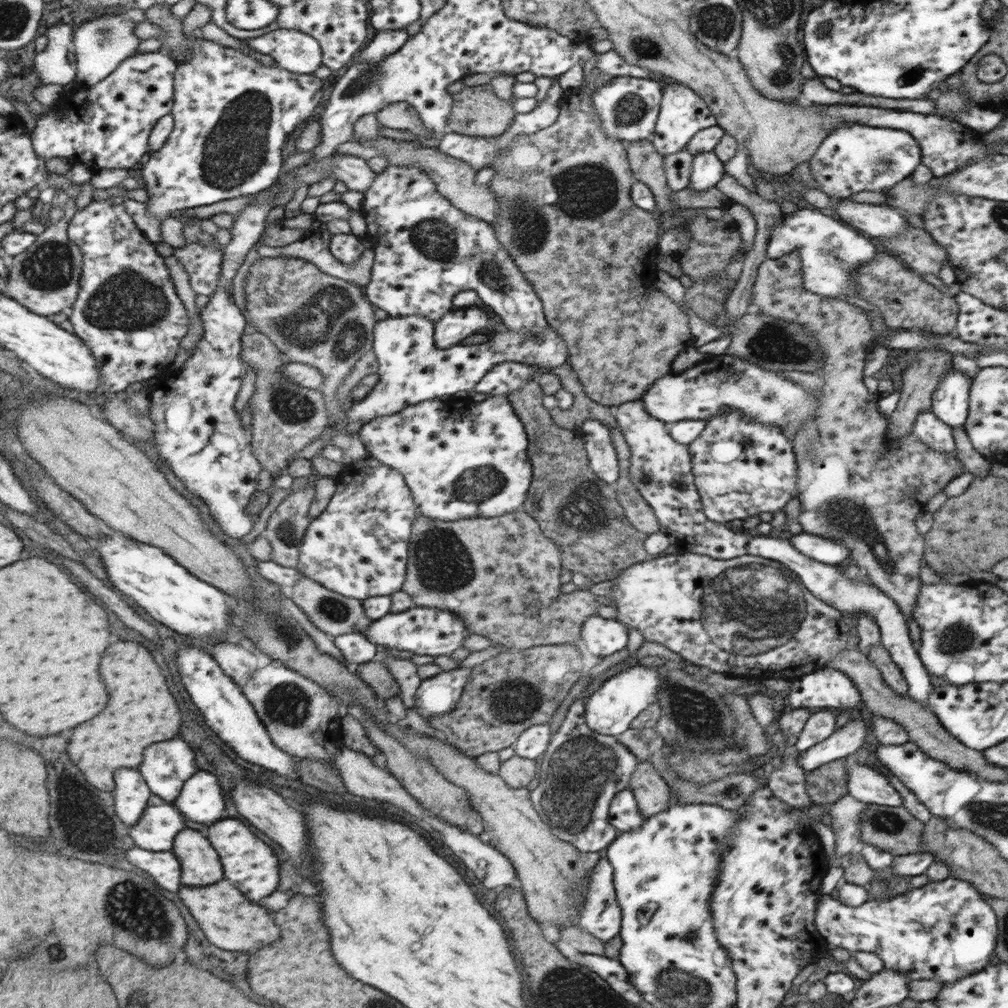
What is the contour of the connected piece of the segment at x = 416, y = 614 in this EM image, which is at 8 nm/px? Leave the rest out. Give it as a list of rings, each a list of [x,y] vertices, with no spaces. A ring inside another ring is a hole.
[[[413,607],[412,609],[397,614],[389,613],[387,616],[376,620],[364,633],[368,641],[380,648],[410,651],[416,655],[451,655],[455,650],[463,648],[464,638],[471,632],[465,624],[463,617],[452,612],[438,608]]]

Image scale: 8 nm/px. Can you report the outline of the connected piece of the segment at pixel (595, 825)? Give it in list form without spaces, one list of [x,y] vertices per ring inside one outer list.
[[[588,686],[572,702],[562,720],[560,729],[552,735],[540,764],[539,784],[531,791],[531,801],[536,812],[552,827],[560,840],[568,841],[582,852],[598,852],[608,848],[617,839],[618,830],[611,823],[610,808],[616,795],[624,790],[630,790],[630,780],[639,768],[639,758],[626,745],[617,743],[616,737],[602,736],[586,724],[586,696]]]

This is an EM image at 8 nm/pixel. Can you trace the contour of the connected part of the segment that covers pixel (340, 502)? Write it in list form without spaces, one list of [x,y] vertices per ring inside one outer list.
[[[367,456],[346,466],[337,477],[336,492],[328,510],[313,520],[304,538],[299,567],[306,576],[319,581],[327,588],[360,601],[372,596],[391,596],[403,589],[407,581],[408,544],[412,536],[412,524],[420,515],[415,497],[408,488],[403,473]]]

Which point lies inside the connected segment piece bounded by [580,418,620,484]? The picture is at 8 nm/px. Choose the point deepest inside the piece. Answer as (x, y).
(604, 459)

